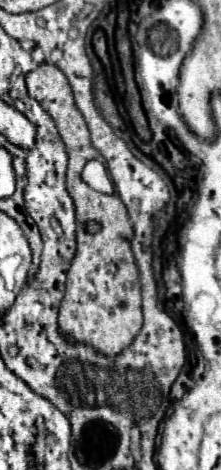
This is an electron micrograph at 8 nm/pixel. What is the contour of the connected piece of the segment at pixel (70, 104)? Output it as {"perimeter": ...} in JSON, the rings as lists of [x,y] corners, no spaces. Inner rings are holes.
{"perimeter":[[[40,64],[36,70],[32,70],[28,76],[26,76],[26,88],[28,88],[28,94],[40,102],[40,106],[50,114],[50,118],[54,120],[60,136],[62,136],[62,142],[66,146],[66,154],[68,154],[68,174],[66,174],[66,186],[88,186],[82,178],[80,178],[80,172],[84,168],[84,164],[88,160],[104,160],[98,150],[94,150],[94,146],[90,144],[90,134],[88,134],[88,128],[86,128],[86,122],[80,114],[80,110],[76,108],[74,104],[74,98],[72,98],[72,90],[70,90],[70,84],[66,80],[66,76],[62,74],[62,70],[58,70],[56,66],[50,66],[50,64]]]}

